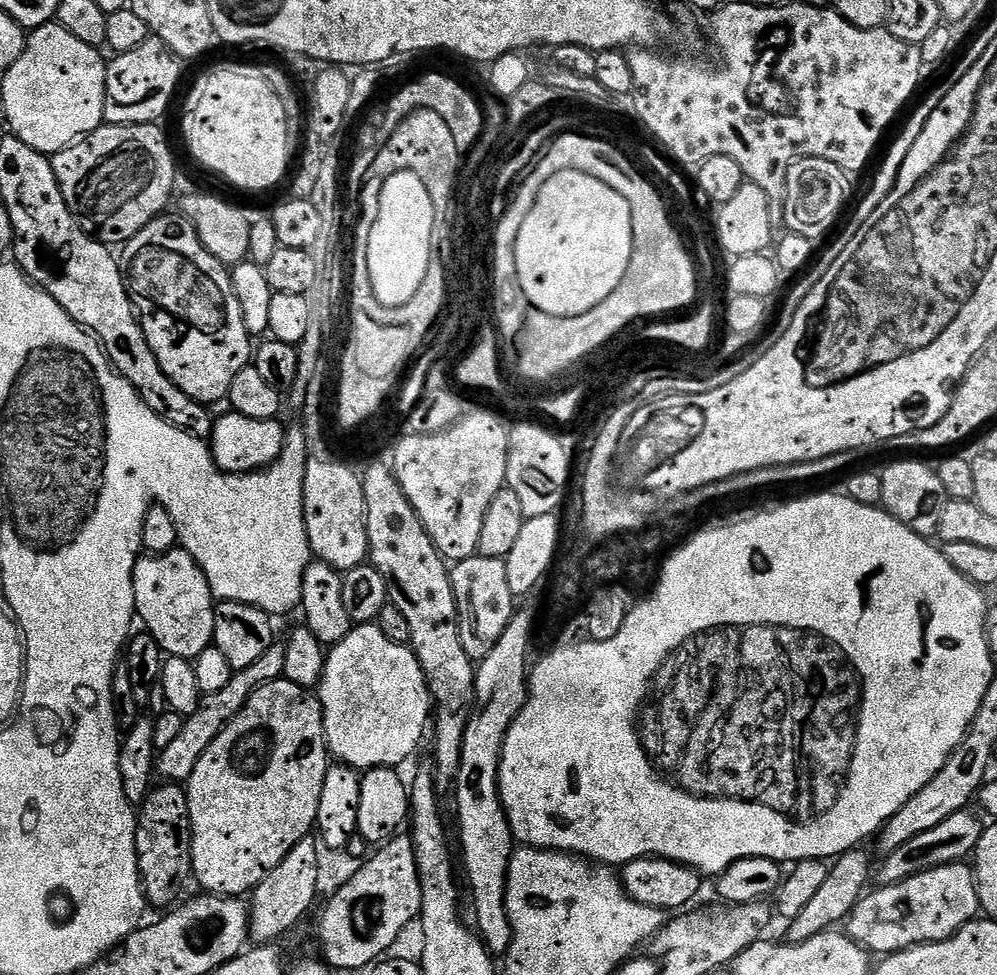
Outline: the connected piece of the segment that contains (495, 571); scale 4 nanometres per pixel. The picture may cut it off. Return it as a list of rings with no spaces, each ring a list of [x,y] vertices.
[[[477,554],[455,561],[451,565],[450,575],[458,606],[462,646],[473,662],[479,662],[490,654],[490,650],[494,650],[494,646],[498,646],[498,638],[502,638],[502,630],[506,630],[514,611],[514,597],[510,582],[506,579],[506,566],[504,560]]]

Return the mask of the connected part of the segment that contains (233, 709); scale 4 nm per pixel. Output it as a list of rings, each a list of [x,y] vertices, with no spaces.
[[[273,643],[272,648],[266,650],[266,654],[262,654],[262,658],[258,658],[258,662],[253,662],[251,666],[233,672],[230,682],[225,688],[209,696],[201,695],[198,710],[194,710],[194,714],[183,717],[181,724],[184,725],[173,734],[172,741],[165,748],[163,745],[159,749],[156,757],[159,779],[164,782],[187,782],[190,774],[194,774],[194,766],[198,766],[198,758],[202,758],[202,754],[206,754],[210,742],[214,742],[214,738],[218,738],[218,734],[222,734],[225,726],[241,712],[246,706],[246,702],[250,702],[250,698],[255,692],[262,686],[283,677],[285,666],[284,644]]]

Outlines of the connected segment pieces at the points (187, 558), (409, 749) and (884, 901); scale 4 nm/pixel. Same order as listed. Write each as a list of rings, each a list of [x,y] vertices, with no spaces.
[[[177,546],[168,552],[163,552],[161,556],[141,555],[134,566],[134,602],[139,623],[140,620],[144,623],[141,624],[143,631],[156,639],[161,653],[194,662],[198,654],[202,654],[202,650],[213,647],[214,614],[218,601],[212,595],[210,582],[202,570],[199,559],[187,547],[185,548]]]
[[[379,623],[357,624],[342,642],[331,645],[324,662],[324,677],[318,685],[320,705],[324,711],[324,737],[329,753],[339,763],[357,770],[400,766],[416,752],[420,739],[425,739],[434,712],[428,679],[415,652],[408,644],[390,642]]]
[[[964,862],[943,864],[875,890],[877,892],[869,891],[856,903],[856,909],[846,921],[847,935],[872,954],[891,954],[916,944],[949,940],[959,928],[977,919],[980,912],[976,873]]]

